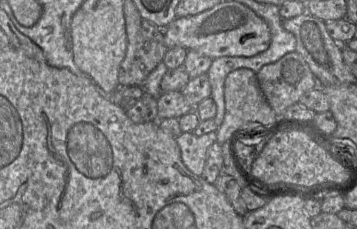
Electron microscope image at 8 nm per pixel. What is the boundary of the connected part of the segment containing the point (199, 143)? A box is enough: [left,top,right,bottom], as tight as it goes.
[176,131,216,175]

